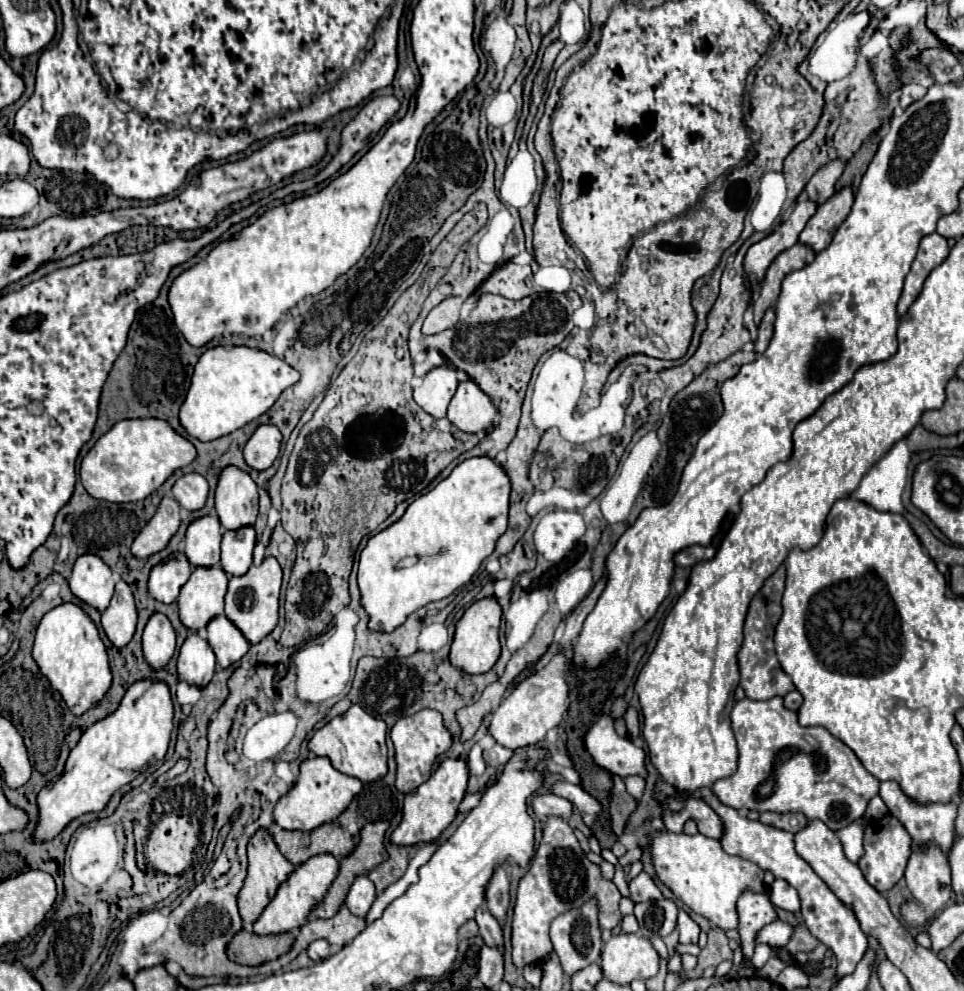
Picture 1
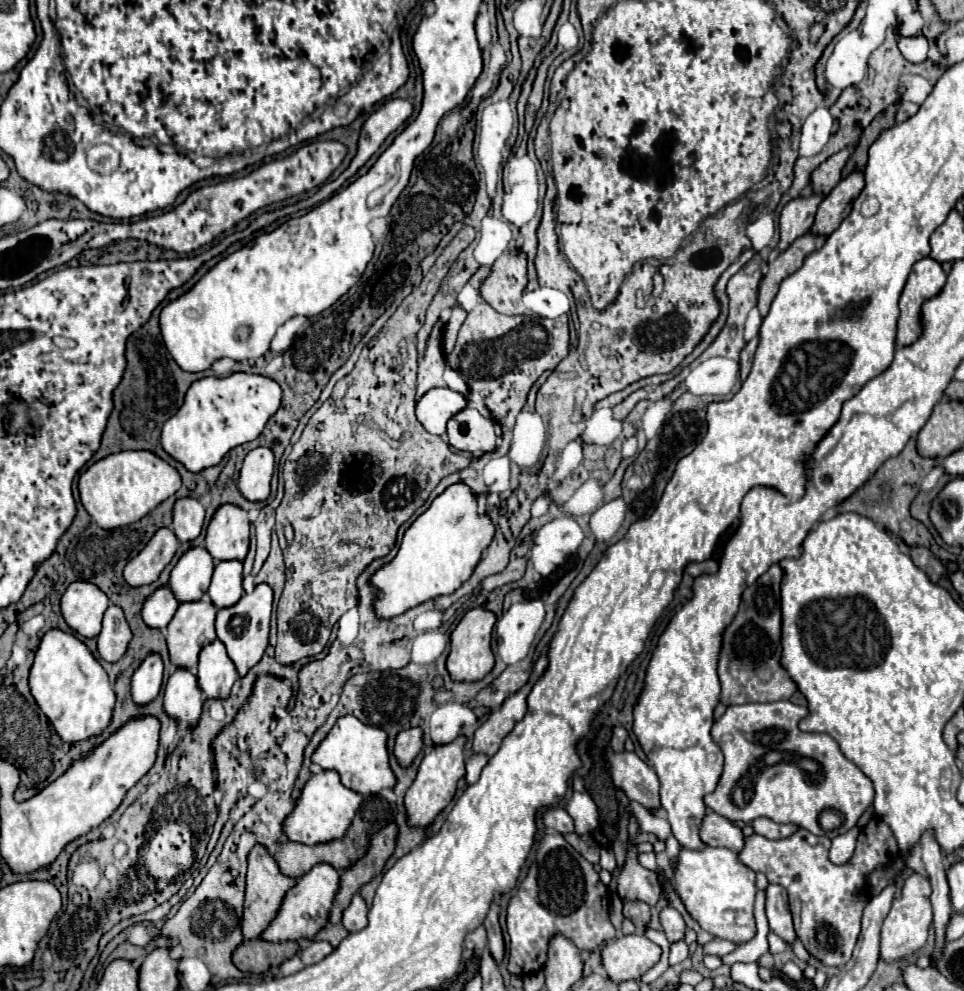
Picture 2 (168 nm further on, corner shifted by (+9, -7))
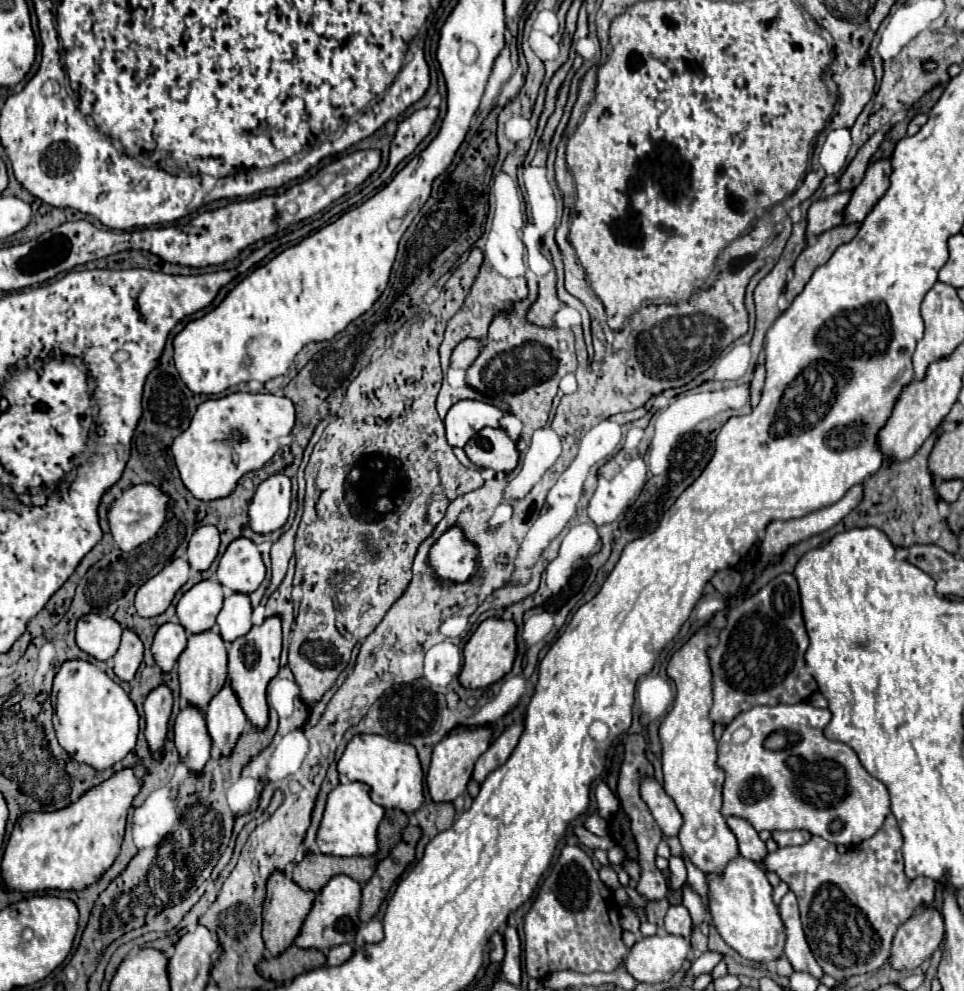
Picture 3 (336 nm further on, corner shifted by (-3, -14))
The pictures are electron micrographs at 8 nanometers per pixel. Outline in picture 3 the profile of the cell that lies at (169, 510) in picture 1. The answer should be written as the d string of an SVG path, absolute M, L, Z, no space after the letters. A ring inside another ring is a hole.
M184 557L172 559L164 571L160 571L156 577L148 579L140 591L136 591L136 611L142 617L160 615L166 611L170 601L174 599L176 591L188 581L190 567Z

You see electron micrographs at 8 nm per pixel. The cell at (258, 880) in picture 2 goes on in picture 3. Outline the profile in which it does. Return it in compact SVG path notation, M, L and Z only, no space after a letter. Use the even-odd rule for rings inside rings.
M274 871L268 879L268 893L266 893L266 901L264 901L264 911L262 911L262 921L264 921L264 945L272 955L280 955L288 945L292 945L294 937L300 931L300 925L304 921L304 917L308 915L312 901L314 901L314 893L312 891L304 891L302 887L298 887L292 879L286 877L286 873L282 871Z

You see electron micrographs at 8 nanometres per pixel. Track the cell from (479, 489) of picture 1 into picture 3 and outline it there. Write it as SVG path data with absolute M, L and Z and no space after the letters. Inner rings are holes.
M452 525L432 543L428 563L438 579L464 583L480 569L478 555L476 543L466 537L460 525Z

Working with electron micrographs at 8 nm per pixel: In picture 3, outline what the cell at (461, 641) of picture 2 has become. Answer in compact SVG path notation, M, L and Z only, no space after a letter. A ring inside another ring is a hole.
M496 617L482 621L468 639L468 643L464 645L464 665L460 671L460 685L464 689L482 689L500 681L512 669L516 657L514 635L516 635L514 621L504 621Z

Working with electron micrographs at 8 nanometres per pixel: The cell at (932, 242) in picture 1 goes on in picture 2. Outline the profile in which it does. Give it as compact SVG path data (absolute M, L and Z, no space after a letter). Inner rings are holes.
M924 258L914 264L910 278L900 296L900 320L896 346L904 348L914 344L922 336L922 304L940 294L946 284L946 274L932 258Z

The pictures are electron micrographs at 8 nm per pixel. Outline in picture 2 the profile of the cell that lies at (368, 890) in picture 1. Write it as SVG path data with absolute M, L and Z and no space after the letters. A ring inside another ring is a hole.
M356 894L350 902L350 906L344 910L344 918L342 918L342 924L348 932L358 932L362 930L366 924L368 924L368 908L362 900L360 894Z

